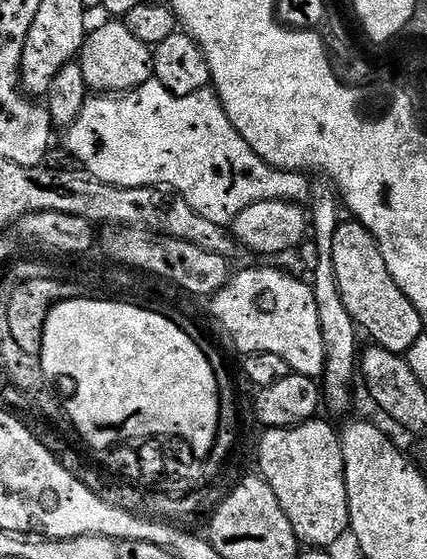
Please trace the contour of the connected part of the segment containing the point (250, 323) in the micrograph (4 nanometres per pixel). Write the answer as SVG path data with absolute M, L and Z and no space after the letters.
M255 266L252 270L241 271L240 274L232 273L224 286L213 295L211 305L218 311L219 317L223 318L223 322L227 322L227 327L229 327L228 332L231 334L231 338L234 342L234 349L236 351L240 350L240 352L243 353L243 356L250 356L252 354L272 354L273 356L281 356L281 360L285 360L285 364L294 371L294 373L305 376L306 378L314 378L316 380L322 379L327 368L325 344L323 343L323 337L321 336L321 319L317 317L315 291L308 283L306 286L301 279L294 278L293 275L286 274L283 270L274 270L271 266Z

